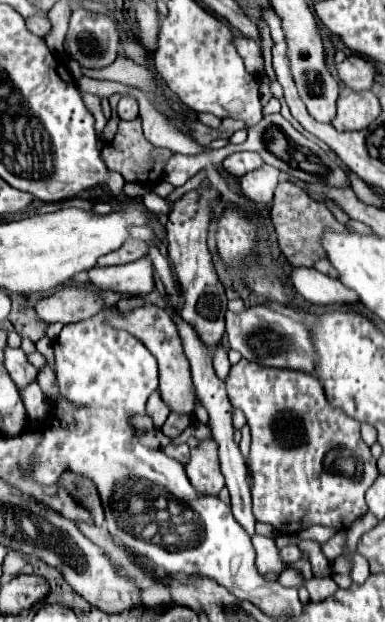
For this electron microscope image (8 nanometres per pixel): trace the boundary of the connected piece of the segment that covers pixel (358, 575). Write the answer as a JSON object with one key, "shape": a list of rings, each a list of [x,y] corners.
{"shape":[[[355,553],[353,557],[353,569],[351,569],[351,577],[355,583],[363,583],[369,577],[369,563],[367,559],[363,559],[363,555]]]}

